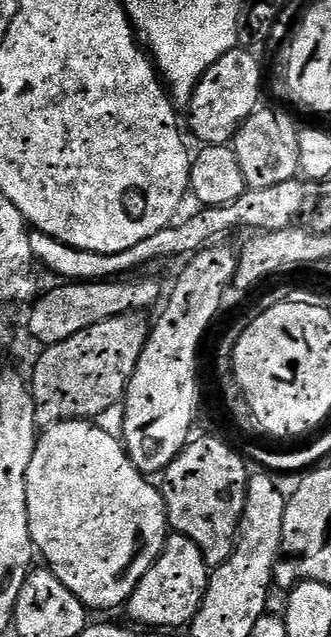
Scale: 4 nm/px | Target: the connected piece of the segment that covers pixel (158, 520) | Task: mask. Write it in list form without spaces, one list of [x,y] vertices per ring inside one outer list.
[[[69,419],[63,423],[54,423],[51,427],[45,428],[38,436],[38,444],[32,453],[32,462],[28,464],[28,473],[26,474],[26,504],[28,505],[28,529],[34,542],[37,554],[47,559],[49,570],[53,571],[72,593],[86,608],[98,611],[110,611],[113,607],[121,608],[127,599],[132,597],[136,585],[152,569],[162,550],[166,547],[166,537],[168,534],[168,520],[166,518],[166,497],[161,490],[158,491],[149,483],[151,481],[145,474],[138,471],[136,465],[130,460],[126,448],[123,446],[123,440],[116,437],[108,437],[104,429],[100,429],[97,422],[89,419]]]

